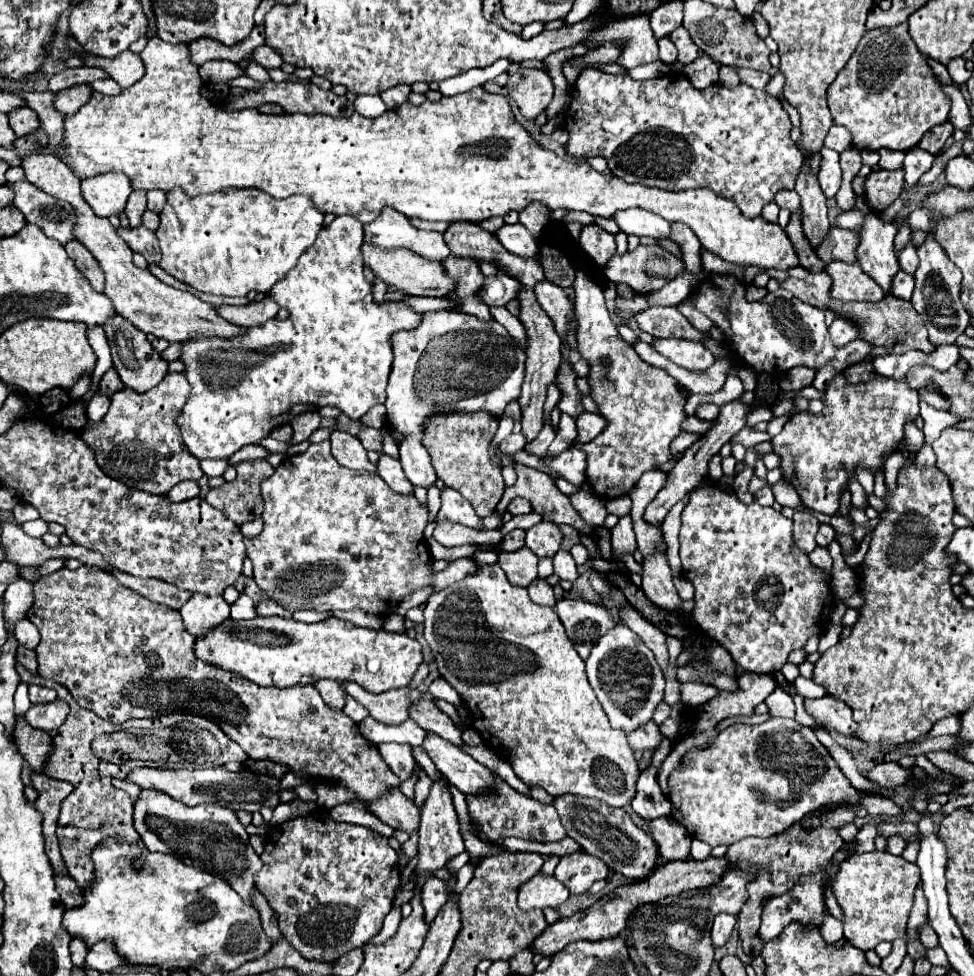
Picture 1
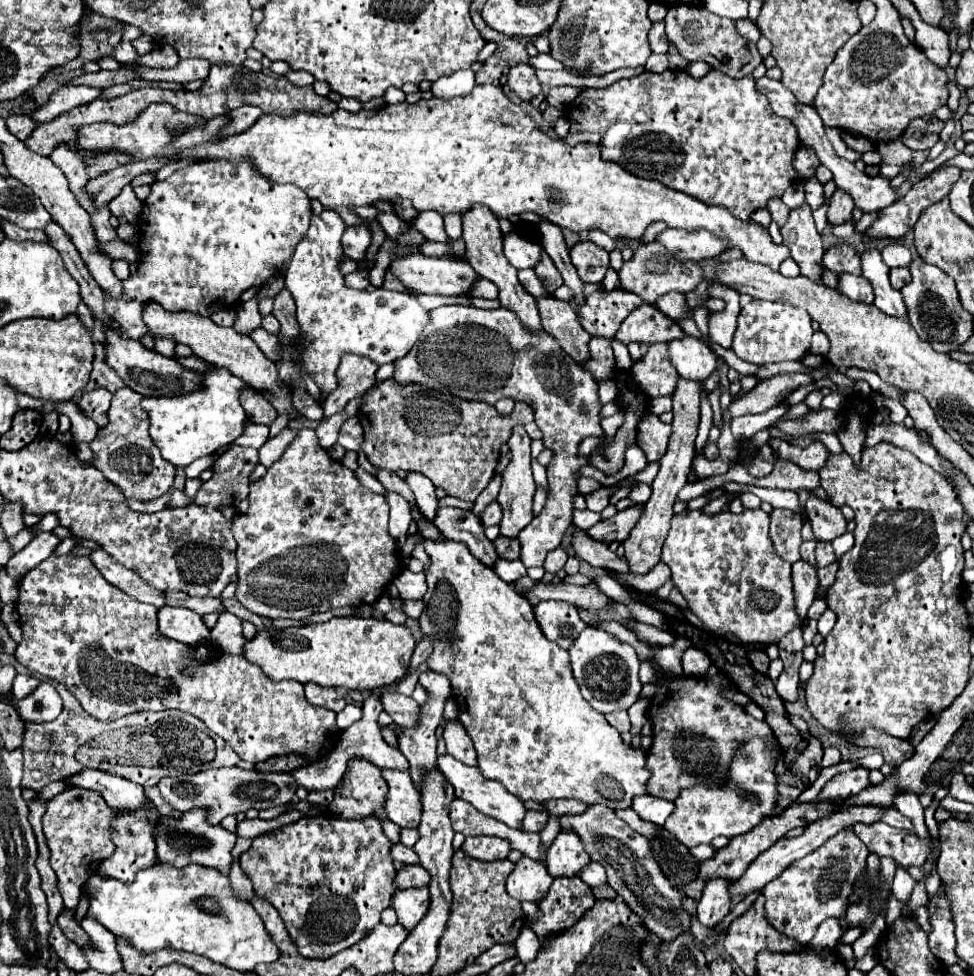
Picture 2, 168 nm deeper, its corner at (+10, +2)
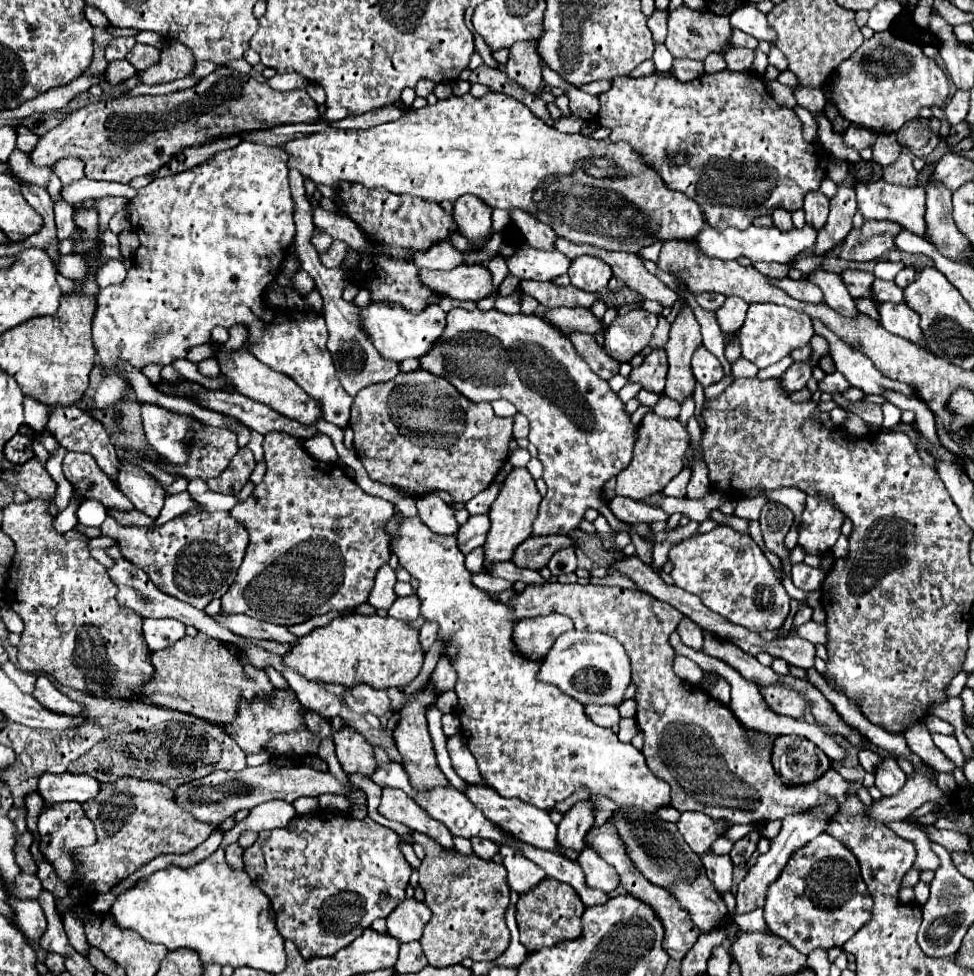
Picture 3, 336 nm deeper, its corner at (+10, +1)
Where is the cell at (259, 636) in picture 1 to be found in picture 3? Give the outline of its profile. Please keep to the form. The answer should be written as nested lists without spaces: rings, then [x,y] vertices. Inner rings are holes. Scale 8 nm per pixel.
[[[349,614],[335,618],[331,624],[315,628],[309,636],[299,638],[283,662],[313,682],[329,682],[355,686],[365,682],[373,688],[391,688],[409,684],[423,666],[423,650],[419,644],[419,630],[403,620],[391,616],[361,616]]]

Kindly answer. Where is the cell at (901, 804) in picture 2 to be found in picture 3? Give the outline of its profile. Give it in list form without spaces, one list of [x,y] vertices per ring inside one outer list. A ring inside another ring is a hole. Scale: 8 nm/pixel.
[[[883,758],[883,762],[875,770],[875,786],[881,790],[883,796],[897,794],[903,788],[905,778],[905,772],[893,758]]]

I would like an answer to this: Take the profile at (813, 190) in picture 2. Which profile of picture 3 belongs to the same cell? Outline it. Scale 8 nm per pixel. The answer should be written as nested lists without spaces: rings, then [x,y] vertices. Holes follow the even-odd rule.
[[[811,192],[805,198],[805,220],[809,226],[813,226],[815,230],[821,230],[821,226],[825,226],[827,222],[827,214],[829,214],[829,200],[825,194],[821,192]]]

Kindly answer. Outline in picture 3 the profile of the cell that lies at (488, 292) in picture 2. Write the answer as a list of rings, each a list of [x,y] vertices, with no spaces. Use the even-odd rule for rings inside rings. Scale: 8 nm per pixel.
[[[509,274],[499,286],[499,296],[509,296],[511,292],[515,292],[519,288],[519,282],[521,282],[519,278],[513,278],[513,274]]]

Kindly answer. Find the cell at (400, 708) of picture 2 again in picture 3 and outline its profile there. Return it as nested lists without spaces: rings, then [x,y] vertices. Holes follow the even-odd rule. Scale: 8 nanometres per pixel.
[[[357,684],[353,688],[347,688],[343,692],[343,700],[357,714],[371,712],[377,718],[389,714],[389,698],[385,690],[375,690],[369,684]]]

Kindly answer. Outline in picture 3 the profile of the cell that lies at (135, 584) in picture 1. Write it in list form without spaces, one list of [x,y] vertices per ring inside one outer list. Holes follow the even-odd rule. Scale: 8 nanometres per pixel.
[[[221,612],[215,616],[215,620],[229,628],[231,632],[249,638],[249,640],[273,640],[273,642],[281,642],[281,644],[291,644],[297,642],[297,636],[291,634],[285,626],[275,626],[251,616],[243,616],[243,614],[233,614],[233,616],[223,616]]]

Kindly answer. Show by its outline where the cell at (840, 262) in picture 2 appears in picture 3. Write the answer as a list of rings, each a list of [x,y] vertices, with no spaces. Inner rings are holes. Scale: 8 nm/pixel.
[[[845,270],[841,274],[845,286],[849,288],[849,294],[853,298],[871,298],[875,302],[875,306],[879,306],[879,302],[873,298],[873,294],[869,294],[871,284],[875,280],[875,276],[871,272],[863,272],[863,270]]]

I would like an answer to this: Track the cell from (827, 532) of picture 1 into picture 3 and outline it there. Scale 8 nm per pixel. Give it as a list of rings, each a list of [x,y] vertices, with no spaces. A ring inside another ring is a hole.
[[[797,564],[797,566],[793,566],[791,580],[797,588],[805,592],[811,592],[821,588],[821,582],[825,580],[825,572],[809,568],[805,564]]]

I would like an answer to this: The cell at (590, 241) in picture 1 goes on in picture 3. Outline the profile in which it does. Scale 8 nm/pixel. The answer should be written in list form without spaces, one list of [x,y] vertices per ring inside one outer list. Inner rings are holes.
[[[581,256],[571,262],[569,278],[575,288],[585,292],[603,292],[611,280],[611,268],[595,256]]]

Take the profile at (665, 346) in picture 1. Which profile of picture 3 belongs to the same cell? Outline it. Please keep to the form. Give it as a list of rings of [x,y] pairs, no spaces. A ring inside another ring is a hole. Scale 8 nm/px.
[[[701,346],[701,348],[695,350],[691,368],[693,368],[693,374],[695,374],[697,382],[701,386],[705,386],[705,388],[711,386],[711,384],[715,384],[715,382],[719,382],[725,376],[721,362],[705,346]]]

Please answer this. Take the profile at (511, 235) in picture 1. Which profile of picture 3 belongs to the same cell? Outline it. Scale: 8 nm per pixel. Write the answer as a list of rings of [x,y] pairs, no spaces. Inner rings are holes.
[[[523,246],[507,264],[509,272],[517,278],[529,280],[555,280],[567,274],[571,258],[561,252],[545,252],[531,246]]]

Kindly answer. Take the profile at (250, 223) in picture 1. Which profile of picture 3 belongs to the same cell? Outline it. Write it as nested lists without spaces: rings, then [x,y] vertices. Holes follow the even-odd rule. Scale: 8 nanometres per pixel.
[[[241,142],[237,148],[231,148],[231,150],[225,150],[225,152],[219,152],[215,156],[211,156],[207,162],[191,168],[191,170],[185,170],[185,172],[179,172],[179,174],[173,174],[173,176],[165,176],[165,178],[155,178],[149,186],[145,188],[139,188],[137,190],[137,196],[133,200],[129,200],[129,222],[131,222],[131,228],[135,230],[135,234],[139,236],[139,242],[141,246],[137,248],[135,256],[133,256],[133,266],[131,270],[127,272],[127,278],[121,282],[121,284],[113,284],[113,286],[107,286],[107,288],[101,288],[99,294],[97,294],[97,312],[95,312],[95,318],[93,318],[93,346],[97,350],[97,366],[103,370],[103,380],[99,382],[97,390],[95,390],[95,396],[93,396],[93,408],[95,410],[107,410],[111,408],[117,400],[123,398],[125,394],[125,386],[129,384],[127,376],[123,374],[123,366],[125,364],[131,364],[133,368],[137,370],[143,370],[147,364],[159,364],[159,366],[167,366],[171,362],[175,362],[177,358],[185,358],[187,352],[193,348],[193,346],[199,346],[199,344],[207,344],[209,342],[209,336],[211,336],[211,330],[213,326],[223,326],[223,328],[231,328],[235,324],[243,324],[247,326],[249,330],[249,338],[247,342],[241,346],[241,348],[247,348],[251,350],[251,354],[261,360],[263,364],[267,364],[269,368],[277,370],[277,372],[283,372],[287,374],[289,378],[293,378],[309,396],[313,396],[315,400],[321,400],[321,408],[323,408],[323,416],[327,422],[339,426],[339,428],[345,428],[349,424],[349,412],[351,412],[351,402],[353,398],[349,394],[345,394],[337,374],[335,374],[335,366],[331,362],[331,354],[327,350],[327,326],[325,326],[325,318],[321,312],[315,312],[315,310],[305,309],[302,311],[295,310],[295,314],[291,309],[288,309],[286,316],[285,310],[272,307],[271,309],[264,303],[263,306],[263,294],[265,294],[265,288],[275,282],[279,270],[281,270],[281,264],[289,252],[289,246],[291,246],[291,240],[295,236],[295,222],[293,222],[293,200],[291,200],[291,190],[289,190],[289,180],[287,180],[287,154],[283,148],[273,148],[273,146],[263,146],[263,144],[253,144],[253,142]]]

